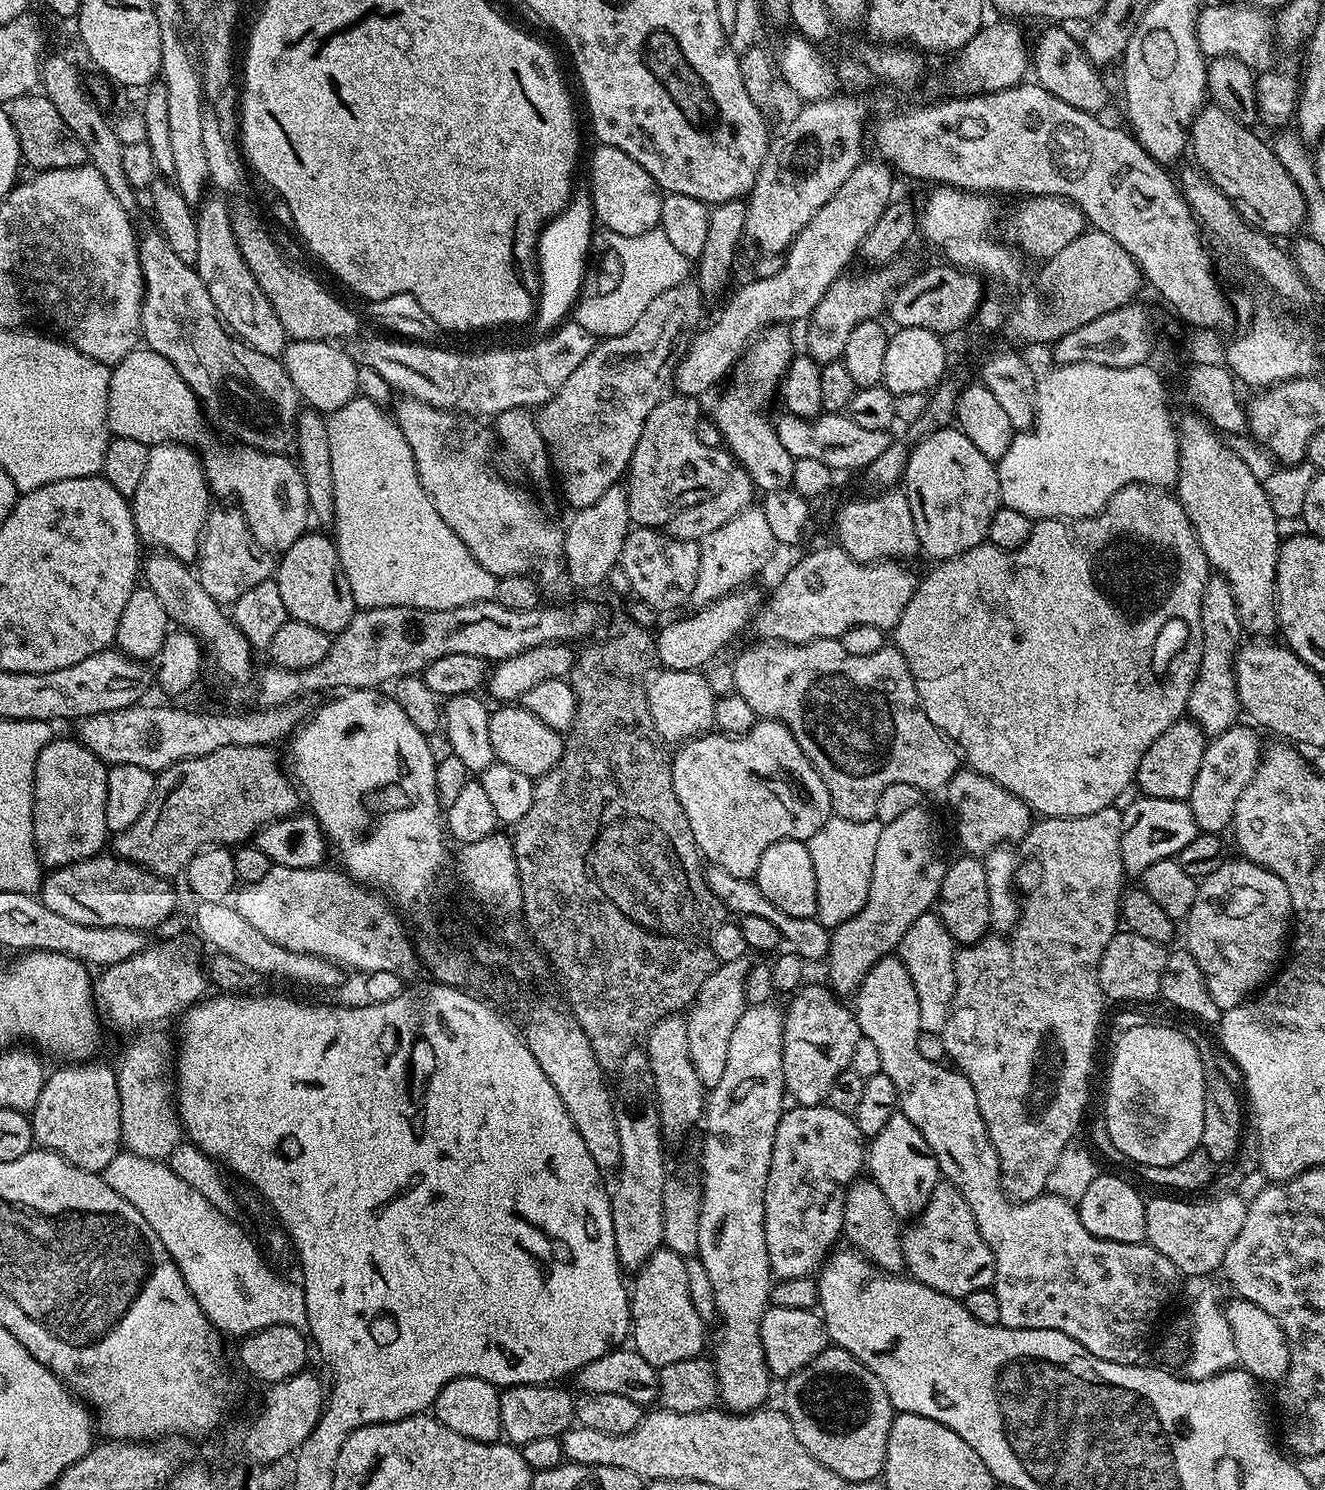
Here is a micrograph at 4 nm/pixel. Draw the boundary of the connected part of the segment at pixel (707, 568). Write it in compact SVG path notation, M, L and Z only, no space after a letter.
M760 506L742 510L742 514L734 514L734 518L730 518L730 522L726 522L726 526L721 526L719 530L713 530L712 533L706 534L706 538L699 541L698 582L694 582L691 607L693 609L704 608L715 600L744 588L752 581L750 579L758 575L771 562L772 555L776 552L776 544L778 544L778 537L774 534L774 530L770 530L770 526L766 523L766 514L763 507Z

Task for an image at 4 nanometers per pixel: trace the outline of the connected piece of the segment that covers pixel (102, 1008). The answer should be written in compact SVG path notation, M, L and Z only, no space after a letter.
M180 940L173 944L152 942L134 954L134 958L114 962L114 966L103 969L95 977L94 1003L99 1015L116 1028L132 1028L135 1024L156 1026L159 1020L178 1016L193 1004L201 1003L209 991L207 988L210 988L209 977L190 945Z

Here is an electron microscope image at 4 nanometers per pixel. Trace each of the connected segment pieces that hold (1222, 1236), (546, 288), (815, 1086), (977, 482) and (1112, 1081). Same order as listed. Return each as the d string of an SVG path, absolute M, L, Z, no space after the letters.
M1171 1195L1156 1196L1145 1203L1146 1210L1146 1234L1147 1243L1151 1244L1158 1254L1170 1258L1172 1265L1176 1267L1177 1273L1188 1276L1208 1276L1212 1271L1219 1269L1226 1258L1226 1250L1230 1250L1230 1242L1238 1238L1238 1230L1242 1230L1242 1222L1246 1222L1247 1203L1242 1197L1233 1195L1228 1197L1205 1198L1197 1204L1191 1204L1191 1199L1178 1198L1182 1200L1171 1200Z
M577 189L567 208L549 221L541 233L537 244L538 297L534 313L537 335L551 335L569 317L581 295L594 219L591 191Z
M805 983L783 1009L782 1074L789 1097L797 1105L814 1107L827 1101L830 1082L849 1071L854 1046L862 1039L855 1011L843 1004L841 997L823 983Z
M949 426L930 434L914 445L908 454L902 491L910 502L910 514L914 514L914 530L920 539L921 549L933 556L933 561L949 560L974 546L985 543L990 530L990 518L1001 508L1000 487L996 464L981 454L974 442L966 438L960 429Z
M1145 1022L1142 1026L1137 1026L1122 1034L1114 1040L1112 1048L1112 1065L1108 1068L1108 1097L1104 1100L1104 1120L1102 1127L1108 1131L1109 1140L1113 1149L1118 1153L1121 1152L1128 1160L1140 1164L1144 1168L1154 1166L1171 1166L1176 1162L1186 1158L1191 1151L1201 1147L1200 1139L1204 1130L1204 1067L1200 1051L1196 1048L1196 1041L1190 1035L1179 1032L1176 1028L1167 1028L1164 1024L1152 1024Z

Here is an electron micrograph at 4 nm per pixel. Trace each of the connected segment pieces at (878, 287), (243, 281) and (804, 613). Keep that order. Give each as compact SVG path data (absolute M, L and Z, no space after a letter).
M880 266L875 270L864 270L868 272L860 272L857 276L843 274L834 281L806 320L807 355L813 356L822 366L843 357L846 341L850 339L850 330L854 330L854 326L862 322L877 319L887 309L888 301L898 284L898 279L891 270L891 267Z
M205 199L199 205L195 217L198 258L194 267L206 290L210 290L217 316L224 321L232 335L245 340L251 348L267 356L280 358L290 338L282 322L278 322L278 314L274 314L270 298L266 298L266 294L262 294L262 286L254 282L254 274L250 274L250 266L246 266L246 258L242 258L242 250L238 250L229 205L224 205L220 200Z
M839 546L832 548L816 548L809 556L804 556L780 581L776 584L776 589L772 592L772 597L765 599L759 606L759 611L754 617L754 627L761 641L779 642L782 644L809 644L815 640L834 640L842 634L846 634L846 630L850 630L854 626L878 626L885 630L891 630L896 627L898 618L902 618L902 610L906 610L906 602L910 602L910 598L916 593L916 585L918 576L908 569L903 563L894 560L881 560L878 564L860 564L854 558L850 558L850 554L846 554Z

